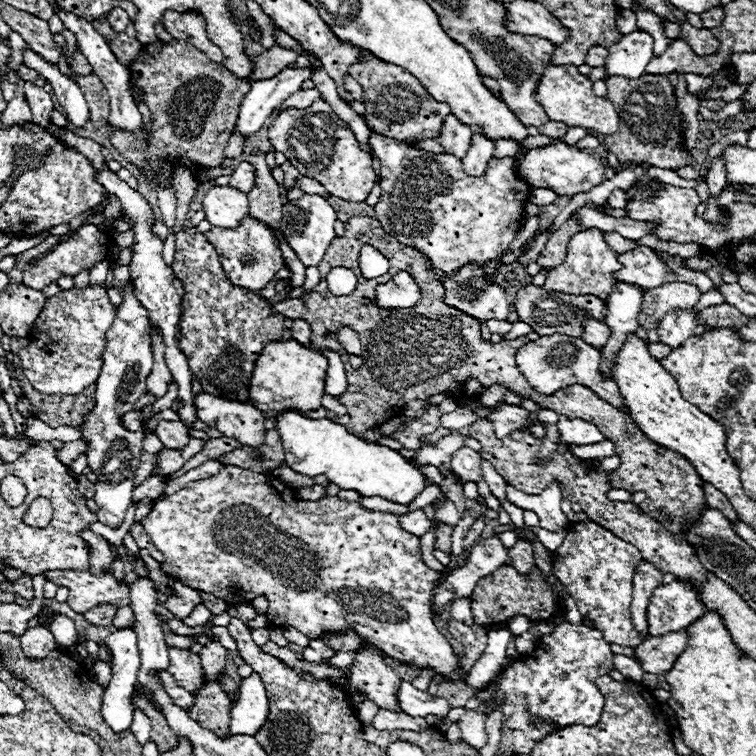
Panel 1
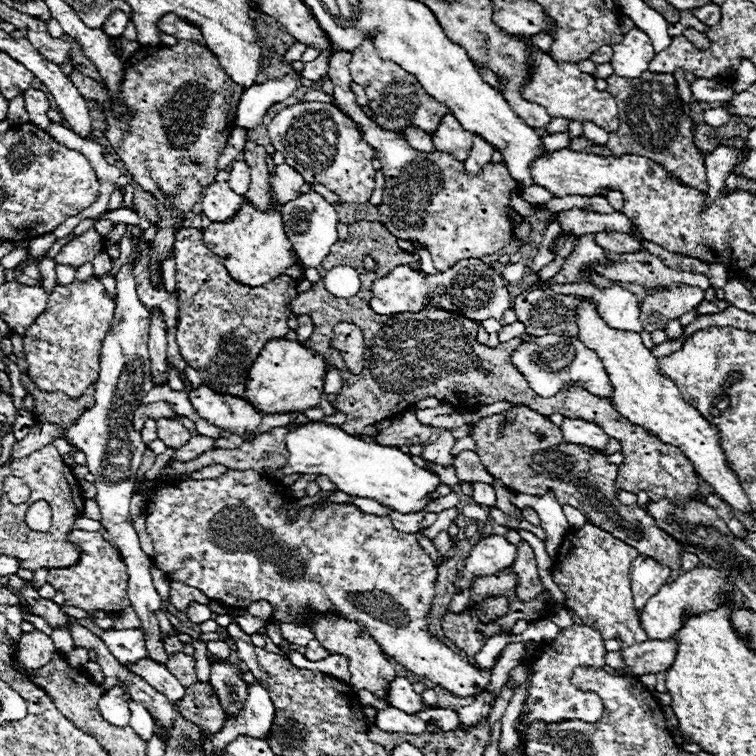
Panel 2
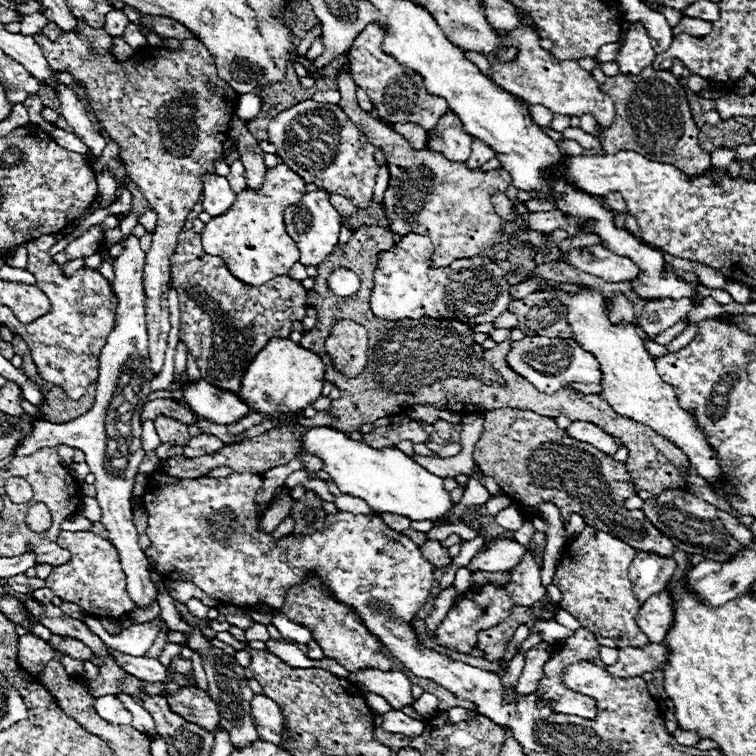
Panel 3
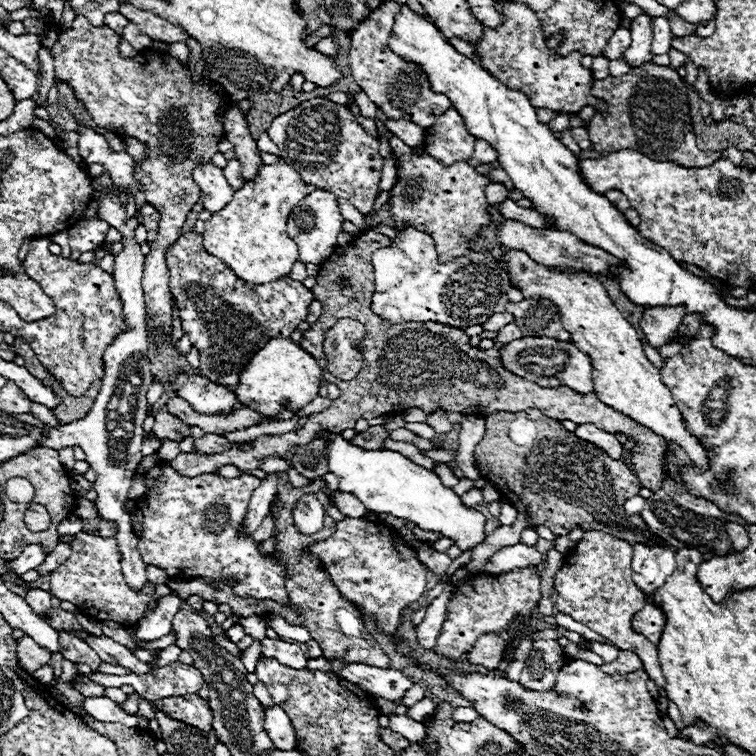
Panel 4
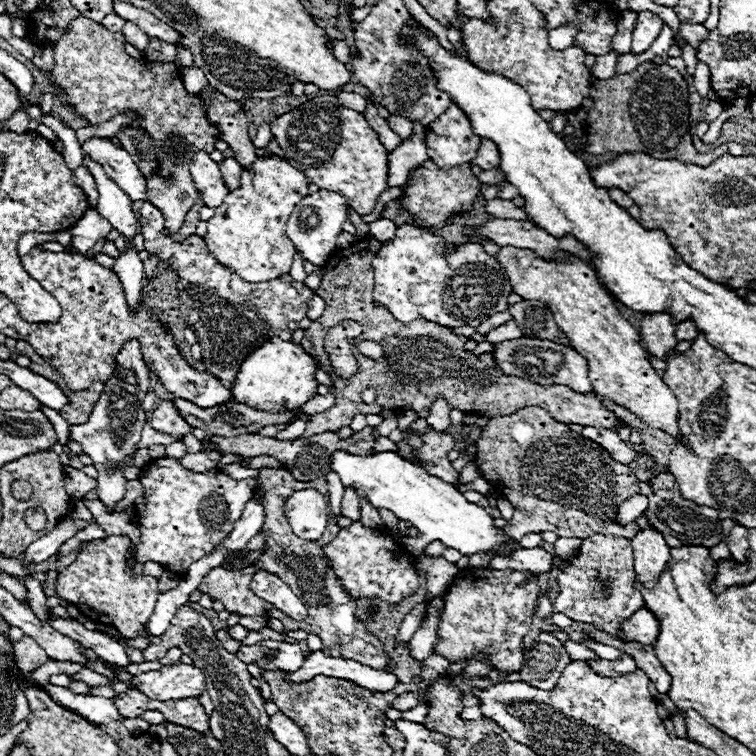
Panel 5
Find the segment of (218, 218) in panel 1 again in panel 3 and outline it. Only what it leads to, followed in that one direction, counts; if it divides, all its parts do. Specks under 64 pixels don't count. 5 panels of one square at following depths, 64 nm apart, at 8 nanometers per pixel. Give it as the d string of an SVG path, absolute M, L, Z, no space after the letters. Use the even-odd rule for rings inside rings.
M216 172L210 176L202 176L204 180L204 192L202 192L202 206L204 212L214 216L222 216L232 208L236 202L236 194L228 186L228 180L224 176L218 176Z

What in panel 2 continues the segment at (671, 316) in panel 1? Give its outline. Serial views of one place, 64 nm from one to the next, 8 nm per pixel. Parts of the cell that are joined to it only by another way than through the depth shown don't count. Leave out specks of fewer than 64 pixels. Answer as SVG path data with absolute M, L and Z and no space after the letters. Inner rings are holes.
M674 318L674 320L670 320L670 322L664 326L664 332L666 332L668 340L674 340L674 338L680 338L680 336L684 334L684 326L680 324L678 318Z

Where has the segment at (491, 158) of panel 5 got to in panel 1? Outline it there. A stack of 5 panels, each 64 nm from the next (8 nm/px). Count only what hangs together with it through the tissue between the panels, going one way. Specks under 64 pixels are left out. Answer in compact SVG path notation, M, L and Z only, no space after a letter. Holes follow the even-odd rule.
M476 132L472 138L472 146L462 158L462 166L470 176L482 176L486 172L488 160L494 154L494 142L484 134Z

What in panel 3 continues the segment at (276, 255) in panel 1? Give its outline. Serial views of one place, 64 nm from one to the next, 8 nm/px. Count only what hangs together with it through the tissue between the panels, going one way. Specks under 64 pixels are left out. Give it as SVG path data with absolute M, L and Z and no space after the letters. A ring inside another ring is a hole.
M278 164L276 168L266 170L266 182L258 194L244 190L238 194L238 202L234 202L232 210L222 218L212 218L204 232L202 244L208 254L220 256L226 268L240 280L250 286L266 284L276 276L286 276L290 268L298 262L298 248L294 240L286 234L284 228L284 210L306 194L306 182L290 170L288 164Z

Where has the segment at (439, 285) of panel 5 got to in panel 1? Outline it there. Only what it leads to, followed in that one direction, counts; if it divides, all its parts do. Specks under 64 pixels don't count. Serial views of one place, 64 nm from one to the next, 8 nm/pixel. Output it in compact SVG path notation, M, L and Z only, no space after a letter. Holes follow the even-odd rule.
M466 266L450 276L442 278L446 288L444 302L458 310L464 310L478 320L506 320L508 300L504 288L488 284L486 272L480 266ZM400 272L376 288L376 302L382 308L410 308L418 302L420 290L410 274Z

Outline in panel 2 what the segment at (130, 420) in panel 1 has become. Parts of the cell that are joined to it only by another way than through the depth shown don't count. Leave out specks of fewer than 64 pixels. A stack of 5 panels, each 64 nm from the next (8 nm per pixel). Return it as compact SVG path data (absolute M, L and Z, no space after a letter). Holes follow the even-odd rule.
M154 402L154 404L148 404L148 406L140 406L140 408L136 410L136 414L134 414L134 422L132 422L132 426L134 426L136 430L142 430L146 418L154 418L154 420L158 420L158 418L162 418L162 416L174 418L176 412L174 412L174 410L170 408L170 404L166 404L166 402Z

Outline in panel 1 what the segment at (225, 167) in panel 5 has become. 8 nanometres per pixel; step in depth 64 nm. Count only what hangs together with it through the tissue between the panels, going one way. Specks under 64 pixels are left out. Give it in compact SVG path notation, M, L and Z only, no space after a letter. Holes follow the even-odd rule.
M240 162L232 176L230 176L230 186L234 186L236 190L242 190L242 192L250 192L254 188L254 180L256 180L256 170L252 164L248 162Z

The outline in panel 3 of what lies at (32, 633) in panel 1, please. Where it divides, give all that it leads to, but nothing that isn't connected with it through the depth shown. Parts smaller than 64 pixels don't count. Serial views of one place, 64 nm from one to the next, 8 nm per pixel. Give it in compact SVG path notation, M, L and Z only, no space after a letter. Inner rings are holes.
M24 634L20 636L18 644L18 664L28 672L28 674L38 674L46 662L54 658L54 648L50 642L34 636L34 634Z

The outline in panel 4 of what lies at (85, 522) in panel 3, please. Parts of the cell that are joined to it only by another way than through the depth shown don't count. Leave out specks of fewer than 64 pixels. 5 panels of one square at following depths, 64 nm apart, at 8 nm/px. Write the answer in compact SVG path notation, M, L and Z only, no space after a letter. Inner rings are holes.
M70 516L66 520L60 522L58 526L58 534L78 534L78 530L84 530L84 524L82 524L82 518L78 516Z

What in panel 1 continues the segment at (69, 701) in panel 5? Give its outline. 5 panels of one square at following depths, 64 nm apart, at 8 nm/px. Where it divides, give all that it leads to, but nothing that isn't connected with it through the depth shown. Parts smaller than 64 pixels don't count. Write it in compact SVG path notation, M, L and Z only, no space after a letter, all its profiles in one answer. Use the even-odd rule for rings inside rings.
M130 628L118 630L114 634L110 634L106 638L106 646L112 650L112 680L104 690L104 698L102 698L102 716L106 720L106 724L114 730L114 732L124 732L130 728L132 724L132 714L134 714L134 686L136 686L136 676L140 670L140 652L138 652L138 638L136 632Z

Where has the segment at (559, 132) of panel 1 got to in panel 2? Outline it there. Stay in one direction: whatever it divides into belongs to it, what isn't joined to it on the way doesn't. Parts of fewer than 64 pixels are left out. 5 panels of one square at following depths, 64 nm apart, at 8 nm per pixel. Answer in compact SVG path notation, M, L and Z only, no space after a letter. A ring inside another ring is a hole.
M552 118L552 120L544 126L544 130L546 130L548 134L566 132L566 130L568 130L568 120L564 120L564 118Z

